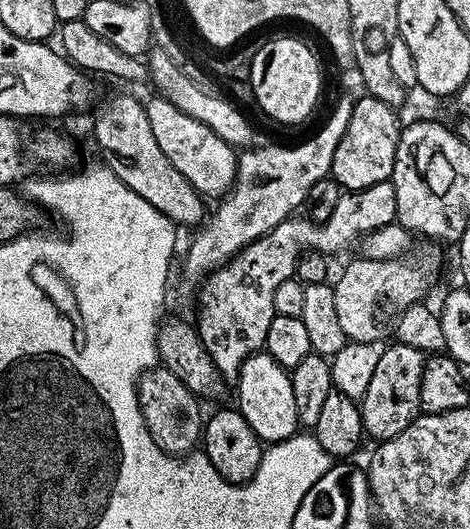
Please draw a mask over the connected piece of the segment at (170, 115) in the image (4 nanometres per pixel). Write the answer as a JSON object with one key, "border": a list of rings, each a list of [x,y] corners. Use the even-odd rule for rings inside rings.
{"border":[[[153,97],[145,100],[146,116],[148,125],[152,127],[152,137],[156,137],[156,142],[160,145],[160,150],[184,177],[195,187],[198,194],[203,197],[215,195],[221,197],[226,194],[234,185],[234,178],[238,172],[238,155],[235,148],[224,142],[208,125],[196,121],[196,117],[188,117],[176,105],[172,105],[164,98]]]}

